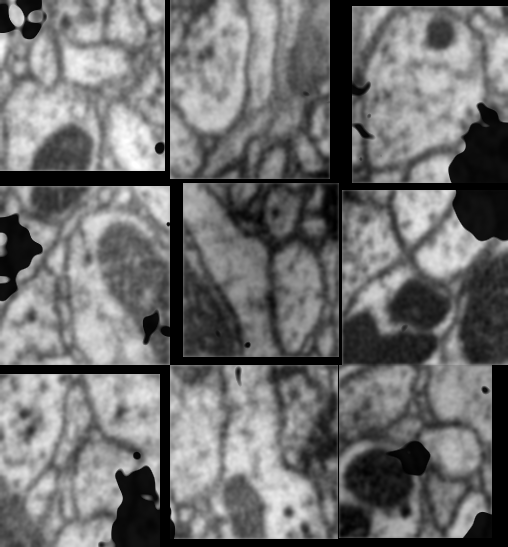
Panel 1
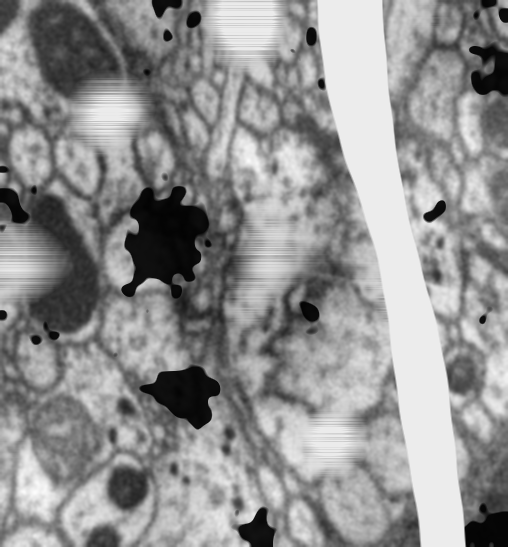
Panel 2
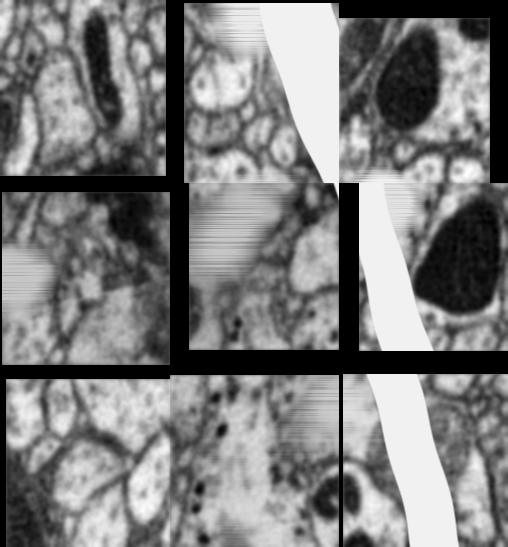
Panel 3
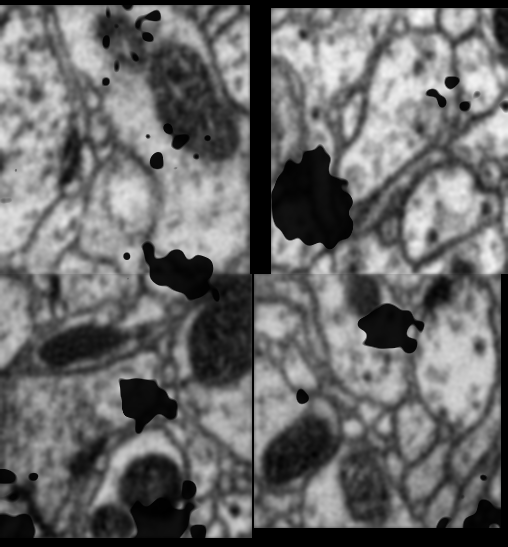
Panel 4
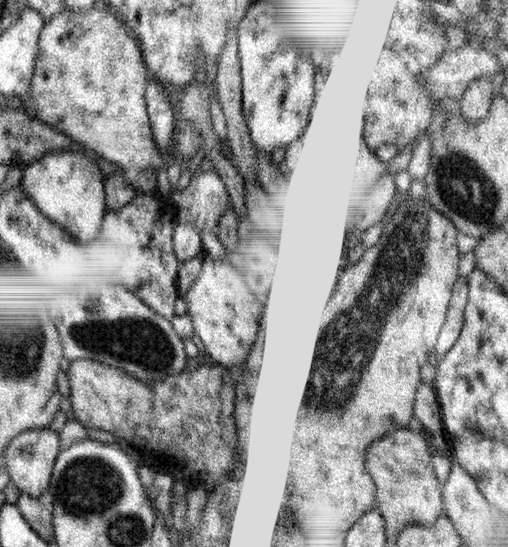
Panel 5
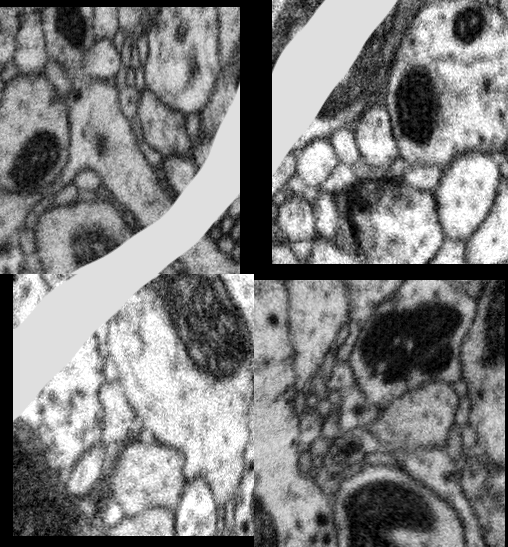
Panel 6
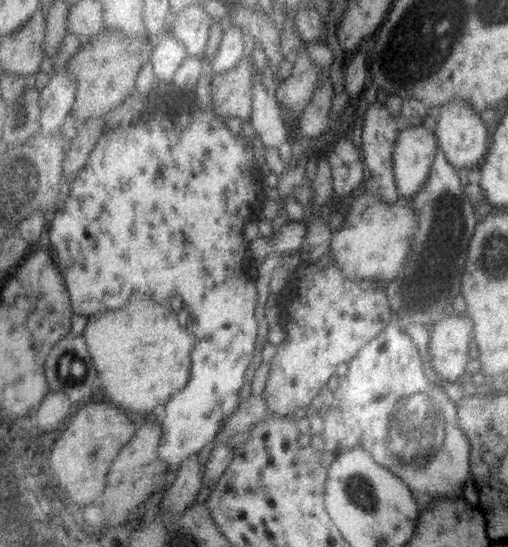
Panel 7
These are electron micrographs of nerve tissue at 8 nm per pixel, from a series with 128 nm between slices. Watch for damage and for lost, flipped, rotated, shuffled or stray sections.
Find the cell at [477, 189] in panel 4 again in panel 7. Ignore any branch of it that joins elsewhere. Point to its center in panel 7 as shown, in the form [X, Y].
[415, 154]

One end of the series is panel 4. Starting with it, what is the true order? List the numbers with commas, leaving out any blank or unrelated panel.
4, 5, 1, 6, 3, 2, 7

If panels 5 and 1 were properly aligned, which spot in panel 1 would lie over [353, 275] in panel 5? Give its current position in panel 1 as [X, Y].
[194, 260]

